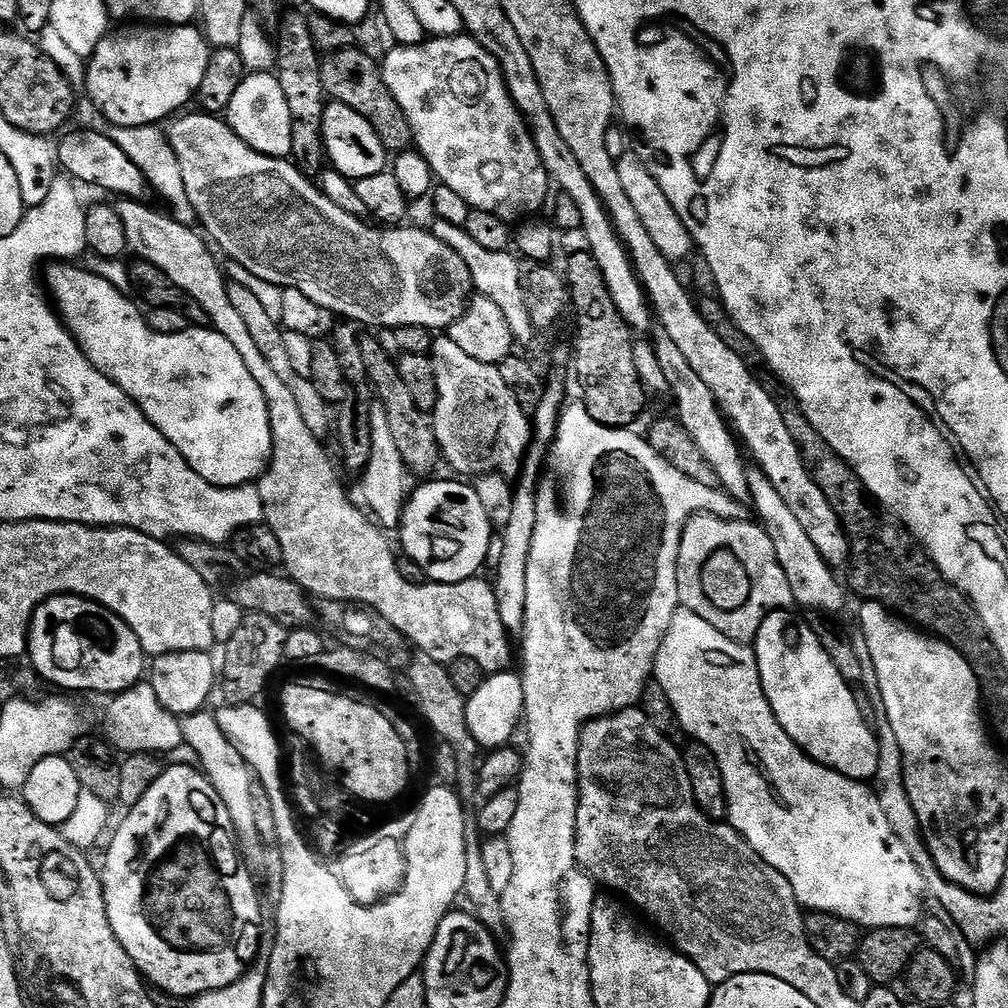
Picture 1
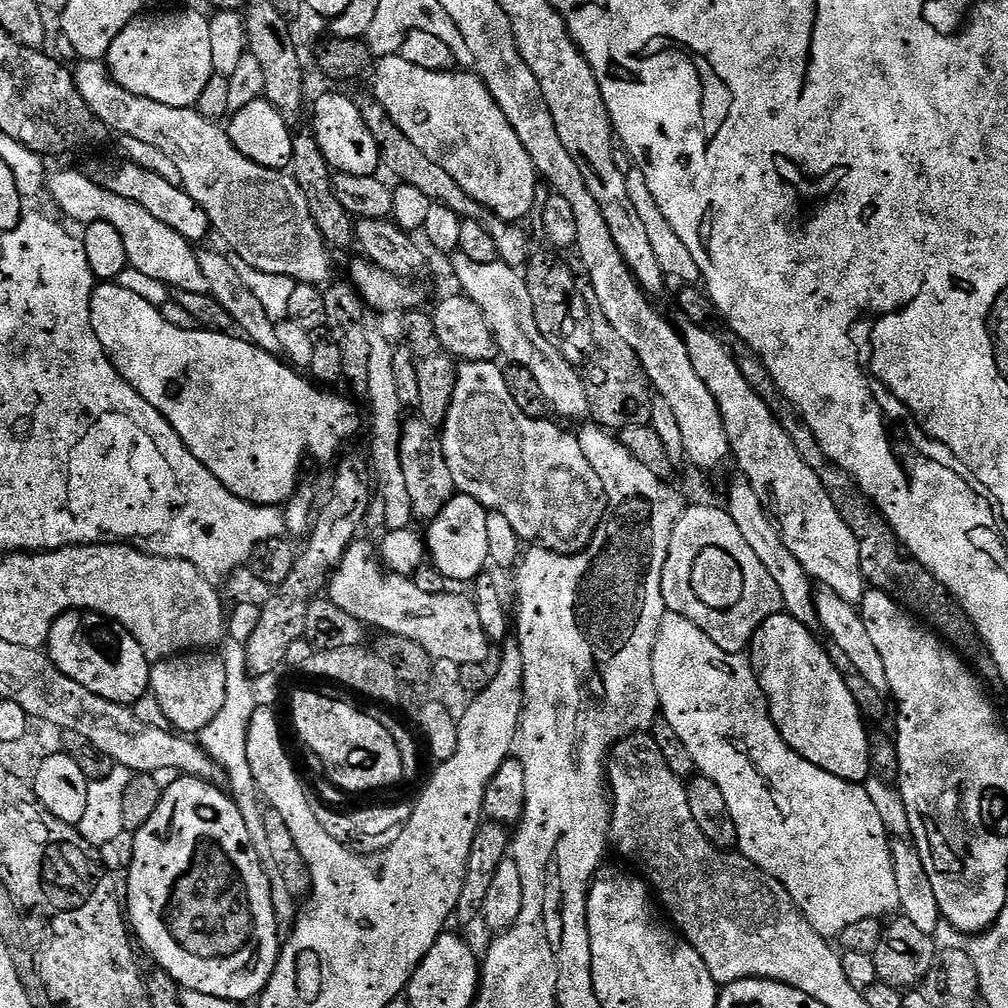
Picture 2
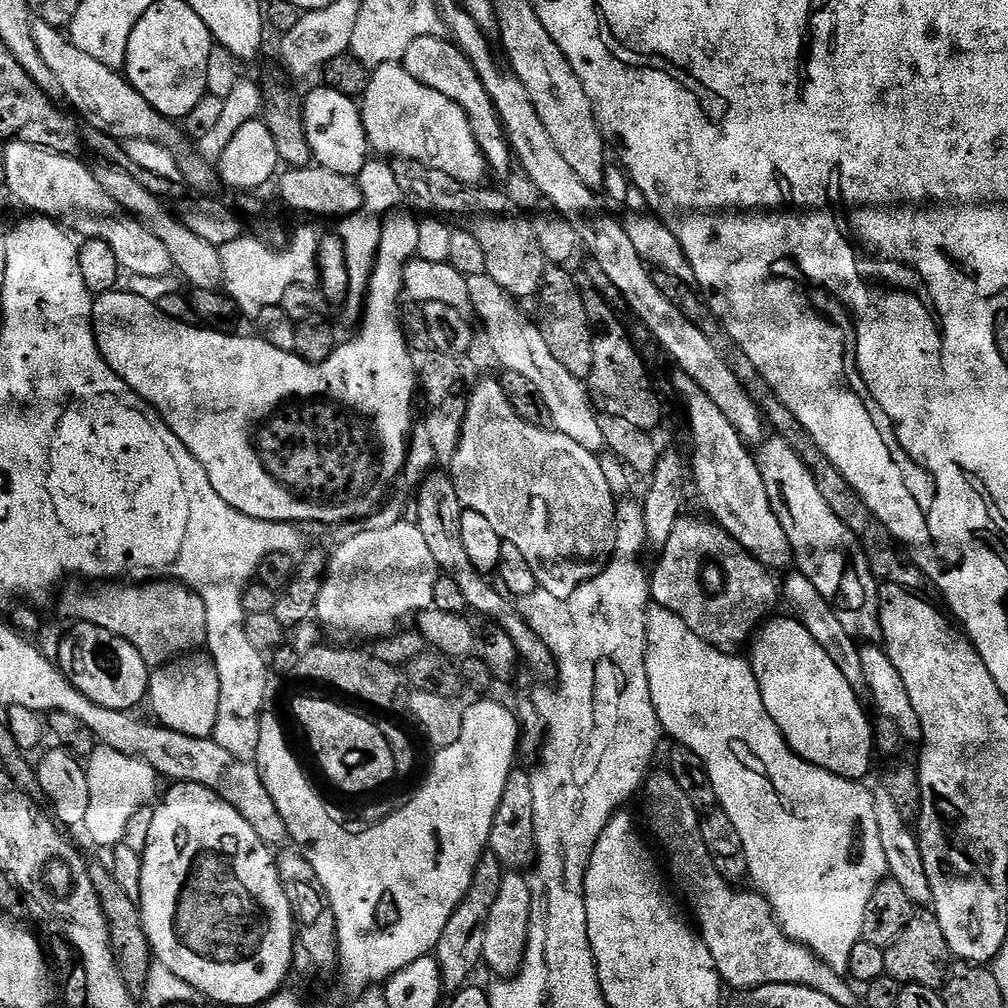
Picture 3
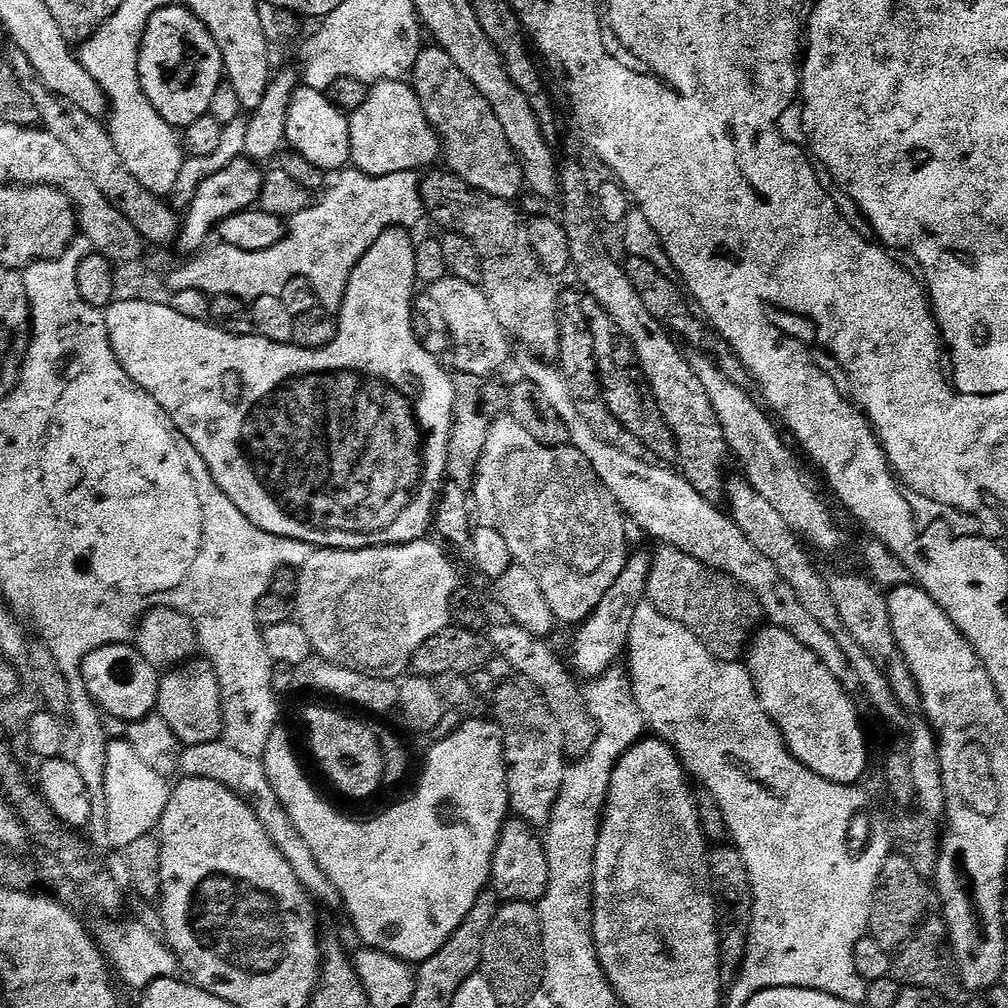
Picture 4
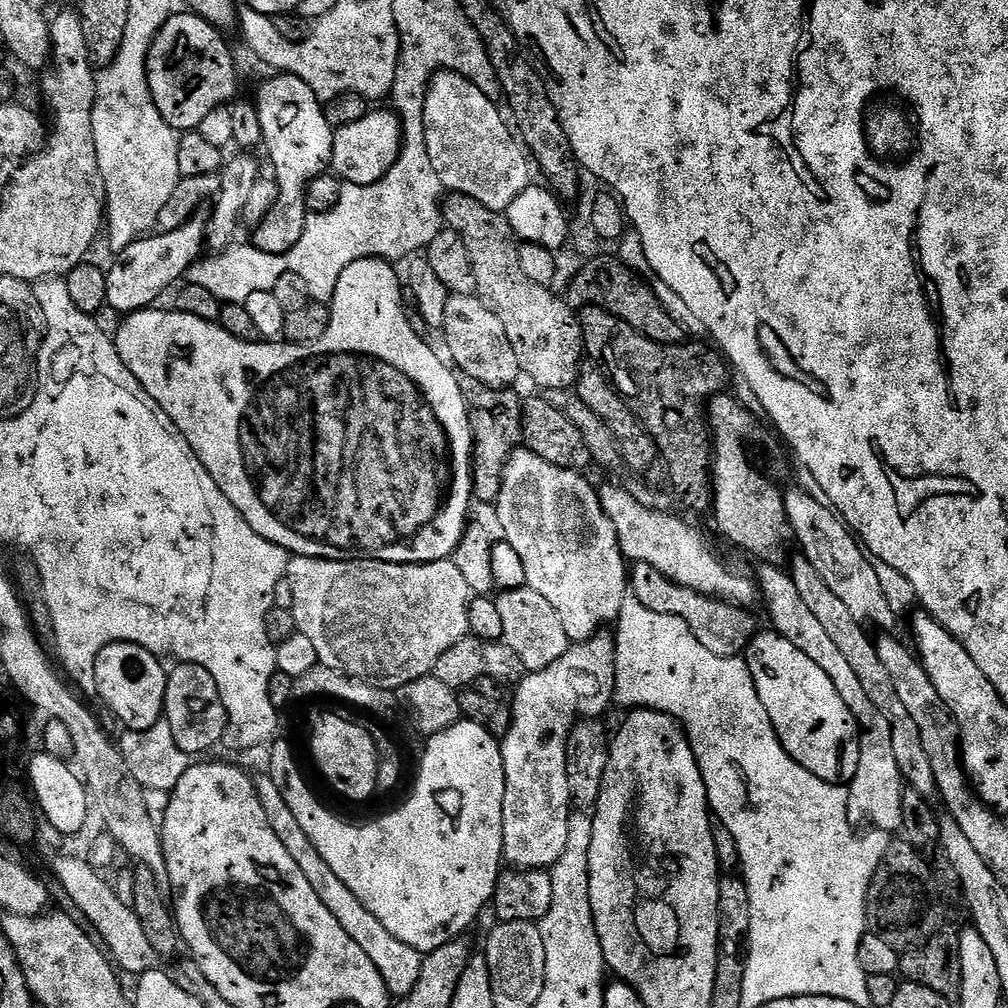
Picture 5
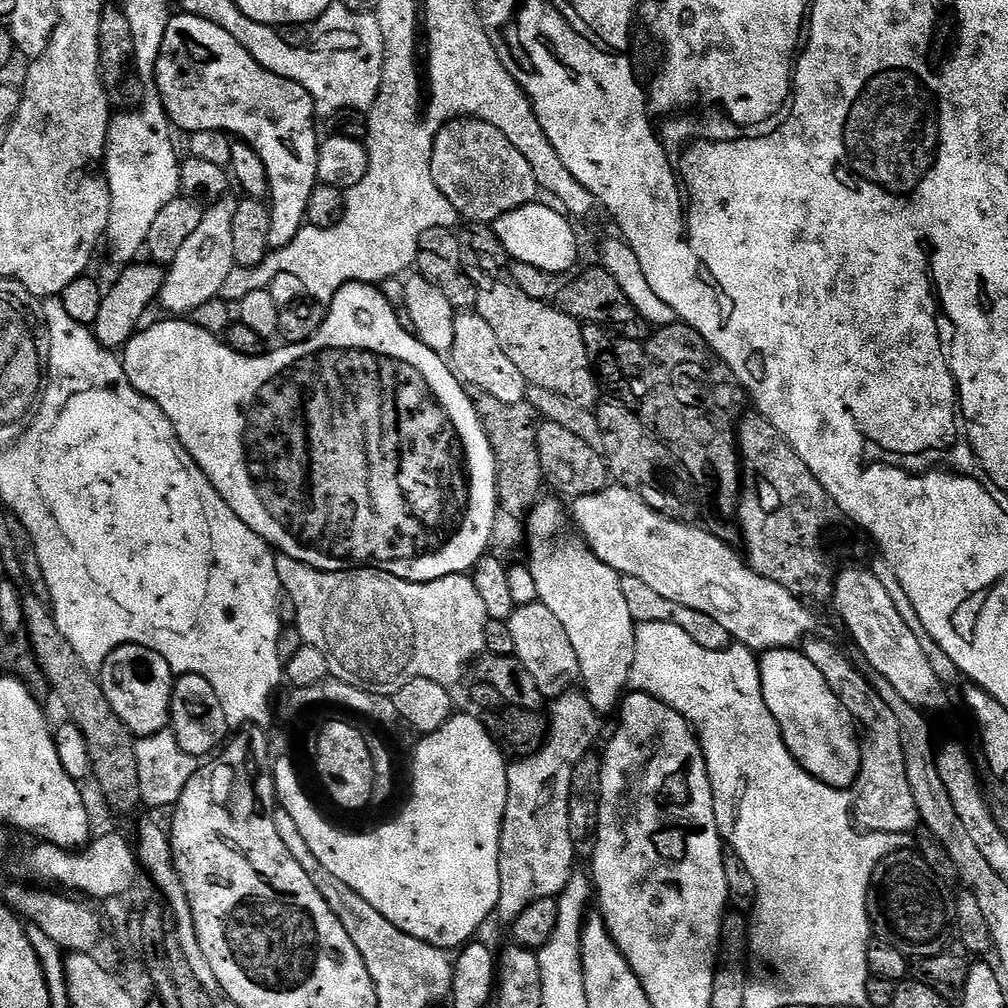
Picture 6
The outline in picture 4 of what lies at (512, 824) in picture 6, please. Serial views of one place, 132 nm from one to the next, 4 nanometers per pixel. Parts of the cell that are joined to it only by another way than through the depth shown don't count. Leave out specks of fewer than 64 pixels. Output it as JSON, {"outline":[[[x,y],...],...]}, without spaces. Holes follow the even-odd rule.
{"outline":[[[629,555],[628,565],[622,570],[622,574],[618,574],[618,582],[614,582],[614,586],[606,590],[602,602],[598,602],[592,615],[579,625],[577,632],[580,633],[577,634],[576,645],[572,648],[570,664],[581,677],[600,676],[619,661],[616,660],[619,656],[621,659],[625,655],[630,626],[634,622],[634,610],[638,610],[638,606],[646,600],[650,569],[652,569],[652,562],[647,555],[645,557]],[[523,678],[511,679],[505,684],[503,681],[497,687],[494,701],[494,720],[502,733],[504,758],[507,761],[508,802],[511,811],[519,819],[533,826],[544,826],[552,818],[552,811],[564,781],[566,764],[561,753],[557,749],[556,753],[548,745],[548,736],[544,733],[546,709],[535,686]]]}

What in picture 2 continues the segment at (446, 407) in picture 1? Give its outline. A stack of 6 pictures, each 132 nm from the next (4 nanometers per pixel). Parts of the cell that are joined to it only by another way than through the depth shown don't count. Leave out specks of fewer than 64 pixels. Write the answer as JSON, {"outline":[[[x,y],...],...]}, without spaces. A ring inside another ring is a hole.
{"outline":[[[469,360],[456,369],[454,398],[440,436],[446,466],[450,466],[450,478],[454,478],[457,493],[474,498],[489,512],[506,514],[521,541],[535,542],[539,547],[563,556],[583,552],[596,537],[606,515],[602,482],[598,482],[594,466],[586,462],[586,454],[582,454],[580,441],[573,433],[571,436],[563,432],[558,425],[551,424],[551,419],[531,420],[526,413],[518,410],[518,402],[510,398],[504,368],[498,365],[490,360]]]}

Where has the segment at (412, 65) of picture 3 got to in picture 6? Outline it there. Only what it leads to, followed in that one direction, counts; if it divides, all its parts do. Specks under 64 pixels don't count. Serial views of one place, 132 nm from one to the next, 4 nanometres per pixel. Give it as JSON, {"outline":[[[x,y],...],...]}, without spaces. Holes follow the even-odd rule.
{"outline":[[[475,118],[449,120],[441,128],[432,147],[432,177],[454,210],[473,224],[495,225],[502,214],[537,199],[538,185],[530,162],[510,146],[500,128]]]}

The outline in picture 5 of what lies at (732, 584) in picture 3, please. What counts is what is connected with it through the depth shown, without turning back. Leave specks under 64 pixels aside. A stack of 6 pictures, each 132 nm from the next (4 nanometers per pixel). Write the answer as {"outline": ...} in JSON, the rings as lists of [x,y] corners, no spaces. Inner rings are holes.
{"outline":[[[633,563],[630,568],[631,595],[646,606],[646,610],[654,610],[658,614],[670,614],[674,618],[682,618],[686,626],[710,650],[710,654],[719,656],[740,656],[747,653],[748,644],[758,631],[756,620],[747,607],[729,604],[726,600],[718,600],[714,596],[704,596],[700,592],[690,590],[686,586],[666,579],[661,572],[654,570],[649,564]]]}

